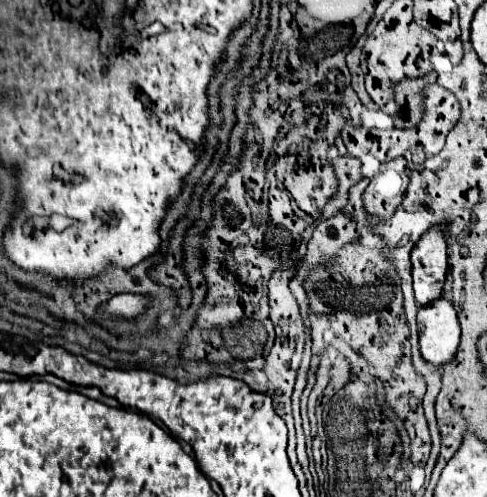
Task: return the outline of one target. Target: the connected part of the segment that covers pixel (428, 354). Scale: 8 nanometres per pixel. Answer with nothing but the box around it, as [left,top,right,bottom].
[418,296,460,366]

